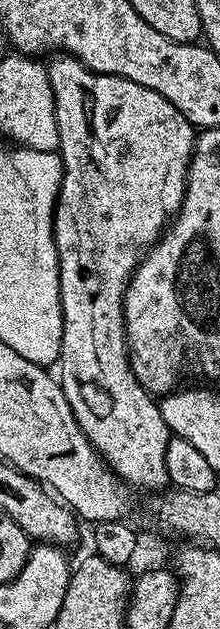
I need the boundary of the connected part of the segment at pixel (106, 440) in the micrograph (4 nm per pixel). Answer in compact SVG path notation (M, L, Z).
M58 56L53 59L54 63L49 63L50 83L54 89L54 111L56 112L56 128L58 129L58 148L57 153L62 156L62 182L58 186L58 204L54 208L54 243L58 249L58 275L60 276L60 300L62 301L62 319L64 320L64 336L62 337L62 357L60 359L60 367L62 366L62 374L60 373L60 381L62 391L68 400L68 404L72 408L72 412L76 416L76 424L80 424L80 428L84 432L84 436L94 445L94 451L102 457L107 466L114 471L115 475L126 483L127 487L135 488L139 486L142 490L152 490L158 492L169 483L168 468L164 468L164 452L168 452L168 440L172 437L172 433L168 424L165 423L164 416L161 415L159 403L150 395L145 388L136 380L134 370L130 367L130 347L126 344L126 321L122 315L122 305L126 299L126 288L130 285L130 278L134 274L134 270L144 253L144 248L149 248L162 237L168 223L177 214L182 206L182 201L186 195L186 171L189 167L191 157L194 152L194 139L196 137L196 128L183 114L176 108L172 108L172 104L168 100L164 100L164 96L160 96L160 92L152 92L152 88L144 88L140 84L136 84L127 78L120 76L112 76L111 74L98 74L94 70L90 70L82 62L77 62L69 56Z

